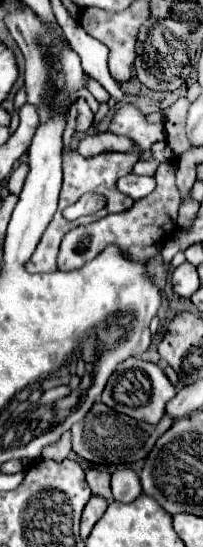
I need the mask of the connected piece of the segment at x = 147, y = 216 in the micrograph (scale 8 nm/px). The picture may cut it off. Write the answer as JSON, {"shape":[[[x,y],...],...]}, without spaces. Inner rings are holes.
{"shape":[[[161,164],[155,172],[155,180],[157,180],[157,188],[149,196],[137,200],[129,210],[121,214],[109,214],[87,226],[73,228],[61,242],[61,254],[59,254],[57,266],[65,272],[77,270],[85,266],[87,262],[91,262],[107,246],[117,246],[129,260],[147,266],[151,258],[155,258],[163,246],[163,240],[167,236],[165,228],[177,226],[175,222],[177,222],[177,214],[181,206],[181,194],[175,186],[173,164]]]}

